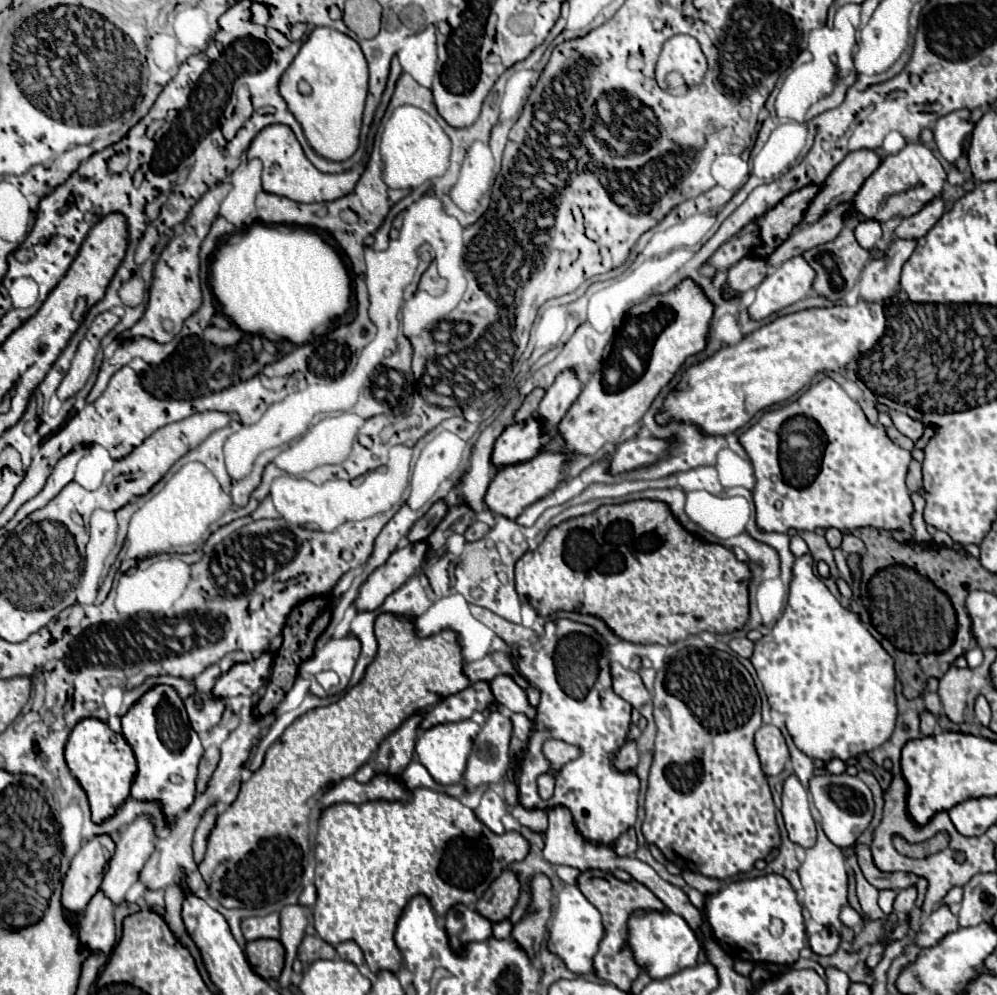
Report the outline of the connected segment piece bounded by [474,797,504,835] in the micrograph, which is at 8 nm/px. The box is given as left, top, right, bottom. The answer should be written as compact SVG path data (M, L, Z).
M482 797L482 803L478 805L478 809L474 813L478 819L482 819L488 825L488 829L502 835L504 825L500 821L500 803L494 805L494 801L500 801L500 797Z

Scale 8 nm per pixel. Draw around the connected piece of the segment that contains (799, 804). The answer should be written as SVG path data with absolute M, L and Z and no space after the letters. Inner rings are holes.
M790 775L784 781L782 791L782 817L786 823L786 831L792 843L808 849L816 843L816 823L810 813L808 791L800 785L796 775Z

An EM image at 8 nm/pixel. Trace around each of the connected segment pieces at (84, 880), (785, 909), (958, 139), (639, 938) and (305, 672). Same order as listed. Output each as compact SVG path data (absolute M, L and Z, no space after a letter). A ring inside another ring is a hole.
M104 833L86 841L80 851L74 855L72 865L62 881L62 905L70 915L80 917L86 909L86 903L100 889L102 875L114 855L116 843L112 835Z
M764 875L756 879L742 879L734 881L728 887L720 889L716 895L706 895L706 915L712 927L712 935L716 943L724 949L724 953L732 959L752 961L752 963L780 963L792 965L800 957L800 949L806 945L806 921L802 915L802 907L798 903L796 891L792 889L790 881L782 875ZM770 917L778 917L784 921L784 933L780 937L770 935Z
M968 109L952 111L950 115L944 115L942 119L938 119L934 127L934 139L940 155L946 161L954 163L962 155L962 143L972 133L972 129L974 129L974 123L970 121Z
M636 911L628 921L628 929L630 929L628 945L634 951L634 957L654 979L664 979L696 965L700 939L698 939L698 933L686 923L682 915L658 913L658 911L650 911L650 913Z
M346 635L342 639L328 639L322 649L318 649L306 663L302 663L302 671L298 671L298 675L310 679L310 683L312 683L310 693L314 693L316 697L328 697L328 695L340 693L342 689L346 689L346 685L352 677L352 669L358 661L360 649L362 649L362 643L354 635ZM324 669L332 669L338 673L338 677L340 677L338 687L332 687L330 691L326 691L316 681L316 675Z

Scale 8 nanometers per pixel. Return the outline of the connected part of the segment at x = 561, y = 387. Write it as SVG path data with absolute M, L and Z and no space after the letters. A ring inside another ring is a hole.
M566 369L556 377L552 387L546 391L544 399L540 401L540 409L536 413L536 419L542 423L544 431L552 431L558 427L560 419L566 415L566 411L576 401L580 391L582 391L582 381L578 379L574 369Z

